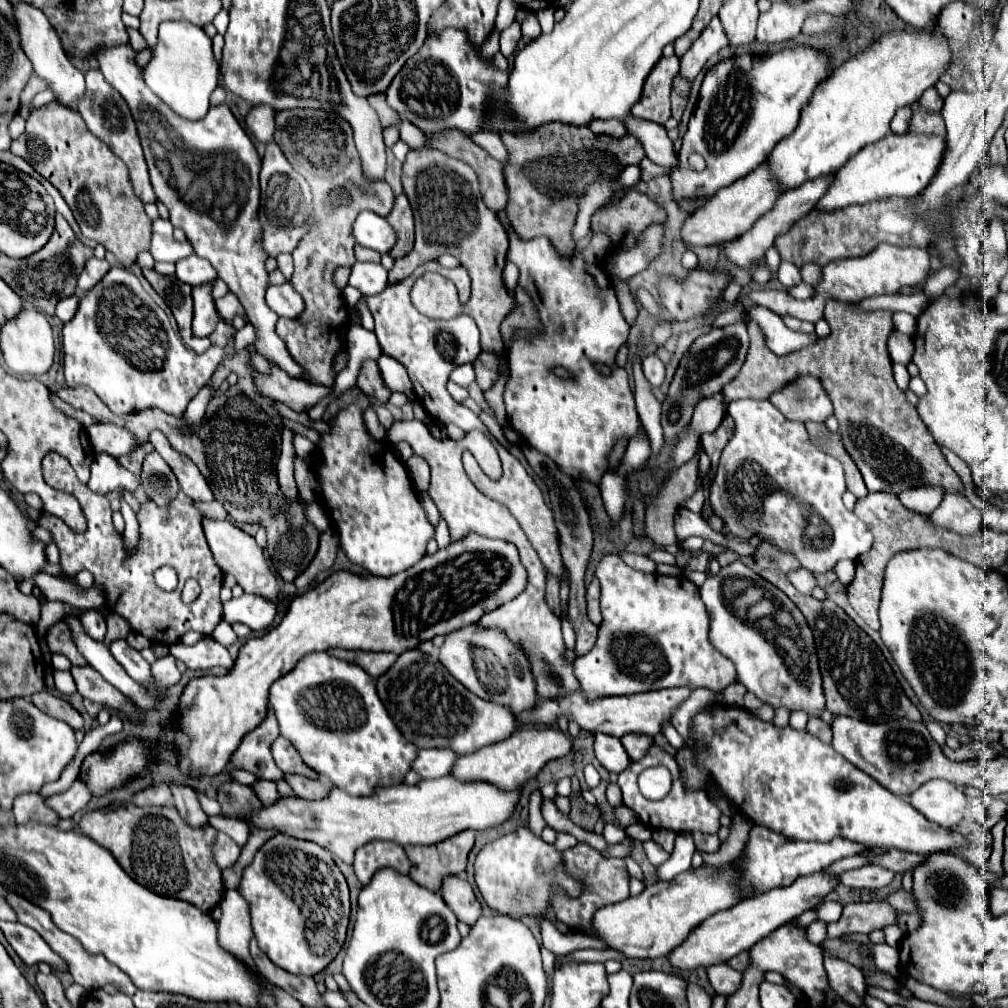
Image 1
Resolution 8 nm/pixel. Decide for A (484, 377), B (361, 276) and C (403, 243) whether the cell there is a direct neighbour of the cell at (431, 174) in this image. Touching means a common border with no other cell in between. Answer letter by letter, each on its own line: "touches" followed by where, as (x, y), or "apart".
A: touches (490, 353)
B: touches (387, 277)
C: touches (414, 225)

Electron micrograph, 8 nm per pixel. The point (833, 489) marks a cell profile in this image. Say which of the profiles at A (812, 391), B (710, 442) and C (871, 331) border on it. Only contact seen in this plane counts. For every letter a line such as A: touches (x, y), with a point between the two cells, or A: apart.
A: touches (783, 414)
B: touches (726, 443)
C: touches (748, 397)

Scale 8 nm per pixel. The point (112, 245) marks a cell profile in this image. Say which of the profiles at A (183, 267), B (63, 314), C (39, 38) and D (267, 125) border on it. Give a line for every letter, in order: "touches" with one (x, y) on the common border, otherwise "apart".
A: apart
B: apart
C: touches (69, 108)
D: apart

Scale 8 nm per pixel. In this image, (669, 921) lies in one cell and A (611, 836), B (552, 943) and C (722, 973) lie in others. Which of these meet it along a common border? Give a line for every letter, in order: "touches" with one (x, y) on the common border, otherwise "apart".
A: apart
B: touches (597, 938)
C: apart

